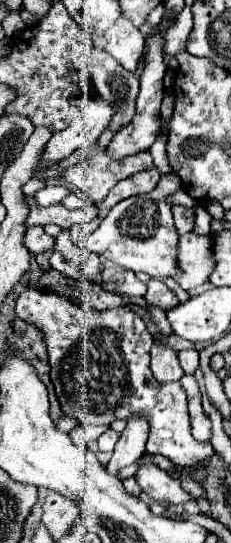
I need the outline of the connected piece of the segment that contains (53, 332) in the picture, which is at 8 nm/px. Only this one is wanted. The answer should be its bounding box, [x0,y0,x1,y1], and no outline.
[16,288,214,482]

